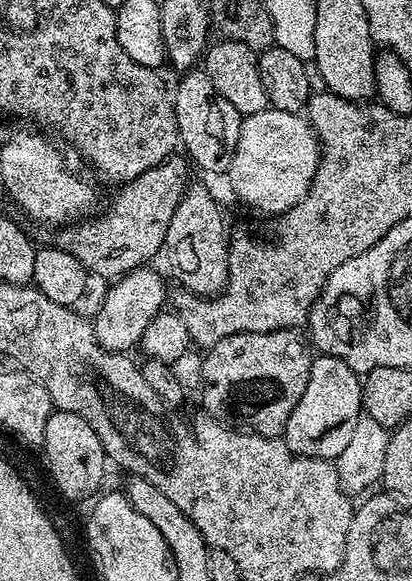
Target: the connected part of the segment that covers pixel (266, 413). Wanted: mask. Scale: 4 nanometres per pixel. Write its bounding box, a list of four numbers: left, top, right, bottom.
[202,329,312,437]

